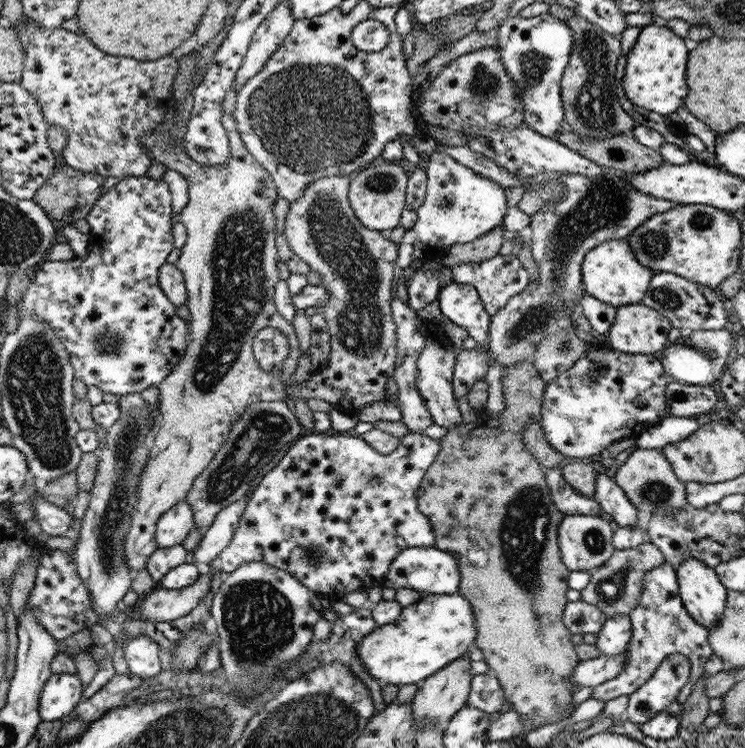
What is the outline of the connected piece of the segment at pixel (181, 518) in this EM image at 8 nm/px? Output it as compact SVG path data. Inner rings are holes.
M181 501L162 516L157 523L157 549L171 548L173 545L183 545L184 540L194 529L195 514L190 504Z

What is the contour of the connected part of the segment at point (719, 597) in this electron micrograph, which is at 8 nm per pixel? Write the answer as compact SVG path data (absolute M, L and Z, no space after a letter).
M688 558L675 568L680 596L688 613L708 630L721 620L726 607L728 590L720 582L714 567L706 565L702 560Z

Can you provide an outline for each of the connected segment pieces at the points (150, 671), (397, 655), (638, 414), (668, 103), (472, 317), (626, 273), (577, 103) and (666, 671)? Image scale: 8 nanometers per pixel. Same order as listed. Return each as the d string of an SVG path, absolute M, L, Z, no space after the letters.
M146 635L126 642L124 658L129 672L138 678L154 680L165 667L165 658L160 651L160 644Z
M459 592L423 594L414 604L403 607L398 619L364 636L356 646L368 673L382 684L420 684L450 662L467 654L477 634L473 607Z
M593 345L586 356L546 384L539 420L544 437L565 457L594 458L610 444L624 438L636 438L668 417L668 399L664 392L671 380L657 354L628 354L607 346Z
M646 26L628 58L626 58L623 92L636 106L658 114L672 114L682 105L688 94L688 48L684 38L671 32L666 26Z
M451 283L440 290L437 298L441 312L451 322L464 327L477 342L477 346L488 340L491 316L484 308L474 286Z
M610 239L594 247L584 257L581 282L590 296L615 307L640 303L650 285L654 271L636 259L630 243L624 239Z
M556 2L550 6L550 15L563 21L572 30L574 38L571 56L560 82L566 123L582 141L604 141L632 132L637 122L622 108L616 92L615 75L622 55L620 40Z
M682 654L668 655L658 669L635 693L629 696L628 721L644 723L676 701L680 689L688 682L691 664Z

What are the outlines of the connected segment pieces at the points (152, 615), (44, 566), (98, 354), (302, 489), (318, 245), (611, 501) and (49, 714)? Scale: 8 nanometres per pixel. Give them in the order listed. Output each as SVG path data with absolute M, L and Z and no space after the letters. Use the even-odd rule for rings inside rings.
M212 569L202 574L194 585L185 589L168 590L156 587L154 591L139 599L136 606L146 621L167 622L178 619L197 609L198 603L202 603L202 598L206 597L206 591L210 589L210 581Z
M47 550L42 556L27 604L38 625L58 643L84 628L89 629L99 621L92 611L92 598L88 586L78 574L74 556L60 550Z
M145 175L135 177L131 176L128 178L123 178L119 180L116 185L112 186L111 189L108 189L106 193L102 193L99 199L97 200L97 204L93 206L92 209L90 209L90 212L88 216L85 218L88 222L89 225L92 227L90 229L90 250L92 251L93 255L92 257L89 258L84 258L84 259L70 259L70 260L65 260L65 261L46 261L44 260L41 265L34 271L33 278L31 279L31 284L29 287L26 287L26 293L20 297L20 301L18 302L18 320L20 321L20 318L24 318L24 316L28 316L28 318L38 318L38 320L46 320L48 322L48 326L58 334L58 338L62 340L62 344L64 344L66 350L69 351L70 354L70 362L73 363L74 365L74 370L76 370L76 374L78 376L78 380L82 380L84 384L86 384L87 388L90 388L90 386L96 386L96 388L100 388L102 392L110 392L110 394L121 394L121 395L126 395L130 393L139 393L142 392L143 390L146 390L146 388L150 388L150 386L157 386L160 385L162 381L165 380L166 377L169 376L169 374L172 372L174 369L174 366L178 365L178 362L182 361L182 358L184 358L184 354L186 353L186 348L190 345L190 326L187 320L182 319L179 315L176 314L176 305L174 305L174 302L170 301L170 298L166 297L166 293L164 290L162 290L162 286L160 285L160 270L162 268L162 264L166 262L166 258L168 258L168 254L174 250L174 243L172 240L172 228L173 228L173 223L177 217L172 214L172 205L171 205L171 192L170 188L167 185L167 182L165 181L164 178L158 177L158 179L154 179L151 177L146 177Z
M315 433L300 437L286 452L286 456L282 458L280 464L270 470L266 478L260 480L260 484L255 488L254 493L250 496L246 509L239 519L236 531L234 531L232 542L220 554L222 560L222 571L234 572L238 566L245 565L248 562L264 562L274 567L280 567L282 570L288 571L290 575L294 575L298 581L308 589L324 595L330 599L343 600L344 595L349 592L368 591L374 586L382 586L390 570L393 559L402 553L405 549L423 547L435 547L435 532L429 522L429 519L420 513L417 504L417 491L422 483L422 478L426 475L426 471L430 465L434 463L434 459L440 452L440 440L430 438L423 433L408 433L400 438L398 446L390 454L380 454L374 450L370 443L366 442L361 436L354 437L352 435L341 435L337 433Z
M330 176L326 178L320 178L320 180L314 180L302 194L302 198L298 198L296 202L289 203L288 216L284 220L284 234L286 235L290 249L298 255L304 262L308 263L312 270L318 272L322 277L322 286L326 288L327 297L326 303L319 308L319 312L324 316L326 320L326 326L331 336L331 350L330 358L328 358L328 364L324 366L324 369L318 369L312 373L310 380L306 381L306 385L301 387L294 382L293 376L284 378L284 385L286 385L286 400L290 403L297 399L307 401L309 398L320 398L320 400L326 400L330 402L332 408L338 408L345 412L357 413L362 410L364 405L368 405L373 402L387 402L389 400L388 394L386 394L385 386L388 379L392 378L396 368L396 322L392 320L392 299L395 296L392 294L392 280L394 278L394 266L396 266L397 258L399 255L397 243L394 243L391 239L385 238L380 231L370 230L366 228L354 214L352 207L349 203L348 191L350 186L350 176Z
M599 473L596 489L594 498L600 504L605 515L614 519L621 528L636 529L638 527L639 511L613 479Z
M77 673L53 674L42 690L38 713L46 723L68 716L82 700L85 687Z

